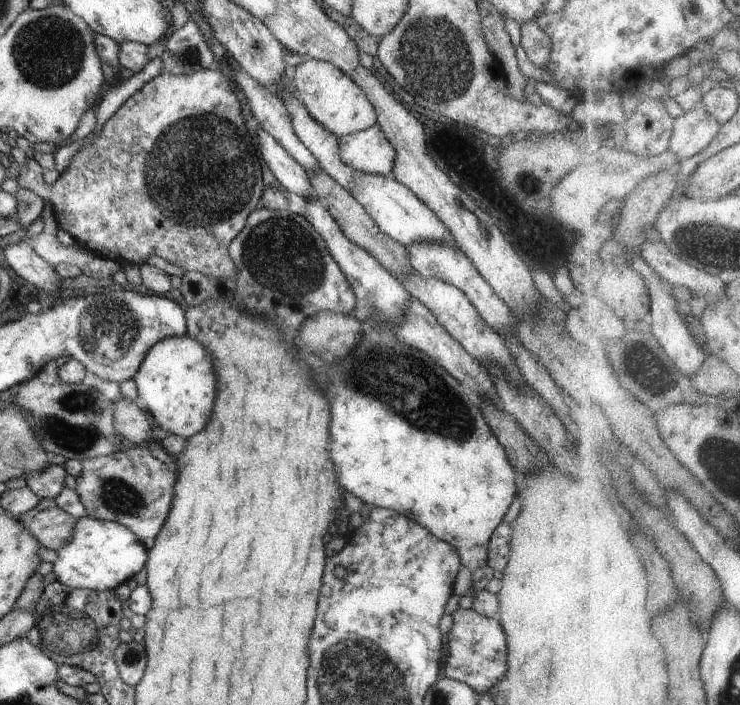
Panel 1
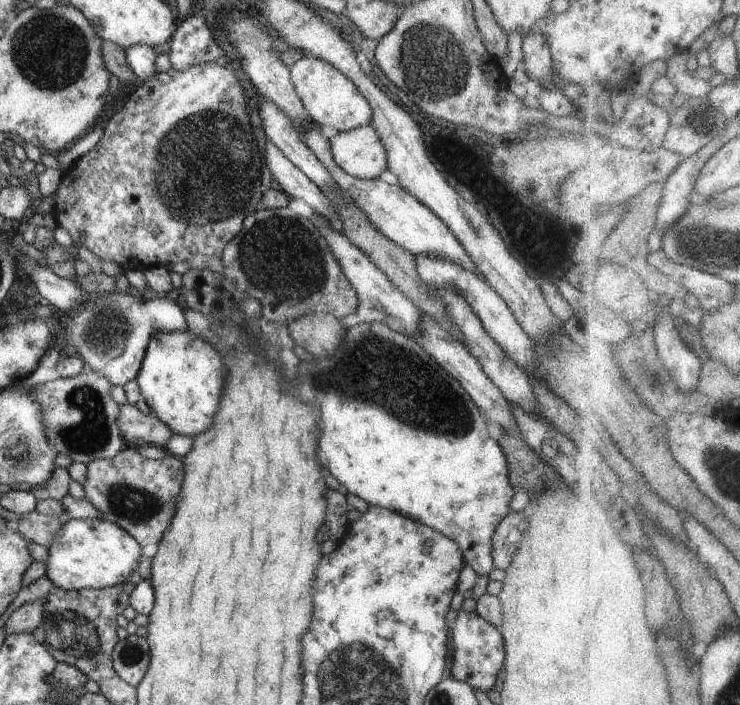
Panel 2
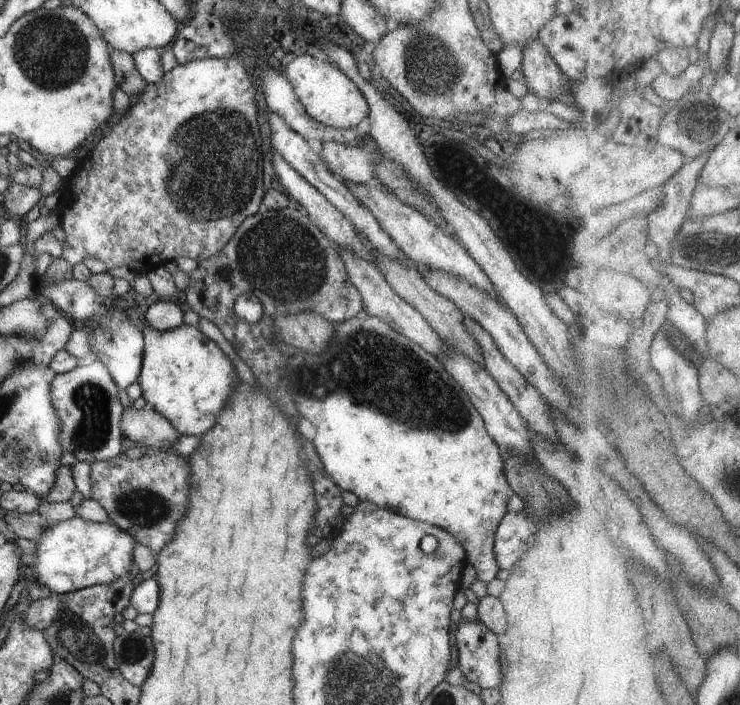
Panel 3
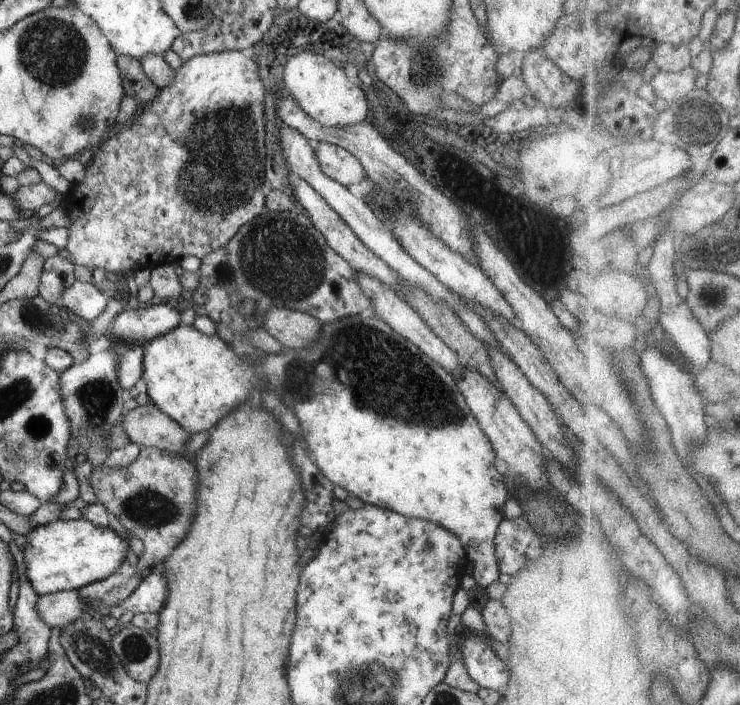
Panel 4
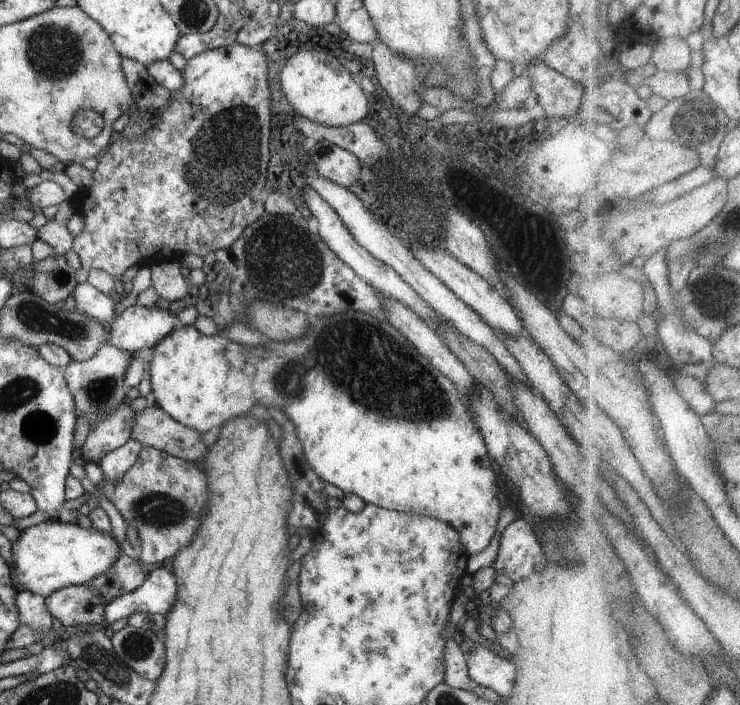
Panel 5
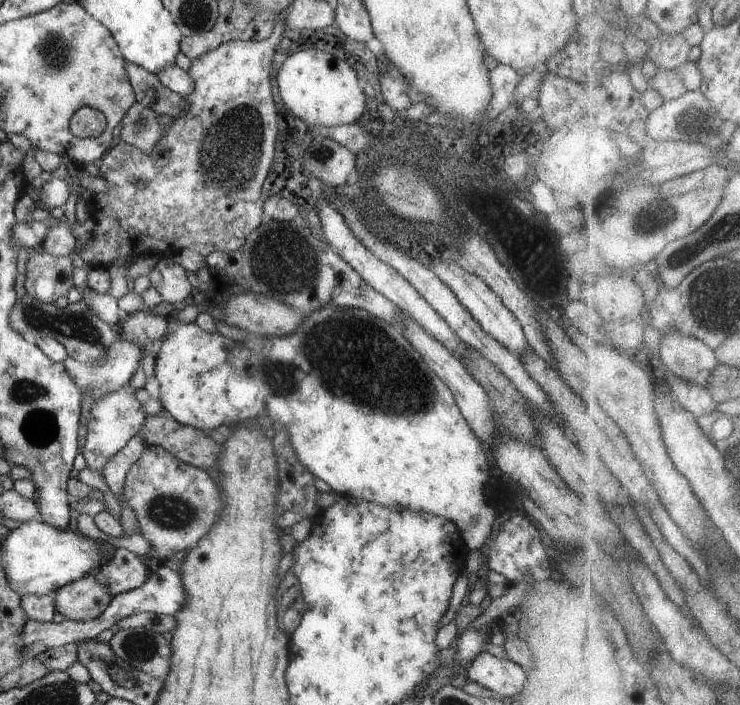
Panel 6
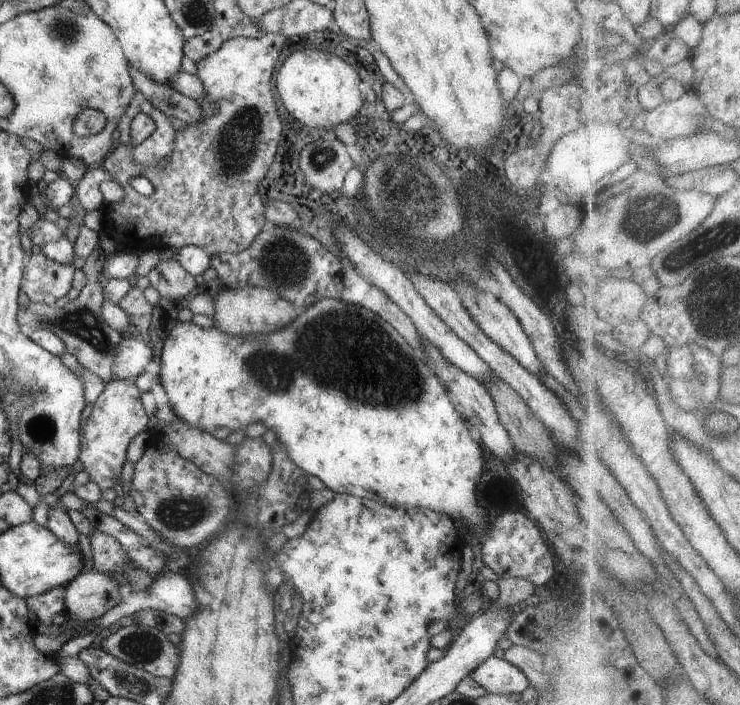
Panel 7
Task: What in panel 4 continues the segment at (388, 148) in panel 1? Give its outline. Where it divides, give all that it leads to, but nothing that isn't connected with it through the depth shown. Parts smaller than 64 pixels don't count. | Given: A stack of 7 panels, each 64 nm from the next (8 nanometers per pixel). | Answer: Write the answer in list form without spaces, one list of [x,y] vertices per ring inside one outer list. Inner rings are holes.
[[[322,142],[316,146],[313,154],[318,160],[321,172],[344,187],[360,184],[367,178],[358,158],[344,148]]]

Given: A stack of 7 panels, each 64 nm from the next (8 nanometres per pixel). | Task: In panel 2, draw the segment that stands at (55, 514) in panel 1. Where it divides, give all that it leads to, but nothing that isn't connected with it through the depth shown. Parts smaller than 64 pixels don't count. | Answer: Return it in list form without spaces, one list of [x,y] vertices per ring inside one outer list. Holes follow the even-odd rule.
[[[38,511],[26,513],[18,522],[14,522],[14,528],[18,532],[22,532],[22,536],[26,540],[42,544],[42,546],[50,546],[54,536],[58,534],[58,530],[68,522],[68,517],[55,518]]]

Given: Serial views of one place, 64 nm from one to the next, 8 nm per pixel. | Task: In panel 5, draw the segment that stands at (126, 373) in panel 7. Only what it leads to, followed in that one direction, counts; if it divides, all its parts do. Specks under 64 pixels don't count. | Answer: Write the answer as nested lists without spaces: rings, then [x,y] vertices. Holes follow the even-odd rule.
[[[108,343],[97,351],[97,354],[88,361],[71,361],[65,370],[65,378],[72,392],[77,407],[77,414],[86,414],[91,429],[98,419],[108,410],[113,409],[127,398],[127,391],[123,384],[126,372],[133,360],[133,352],[114,347]]]

